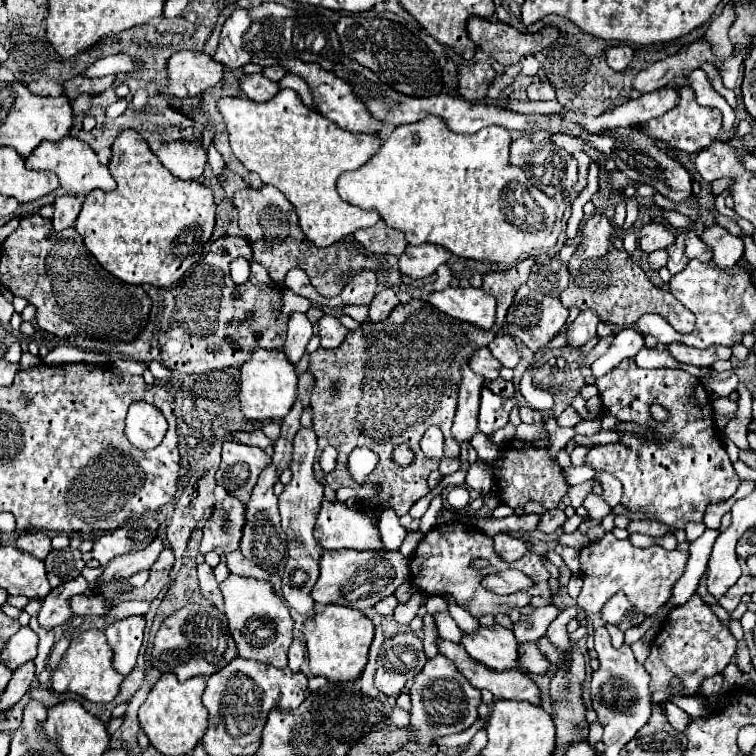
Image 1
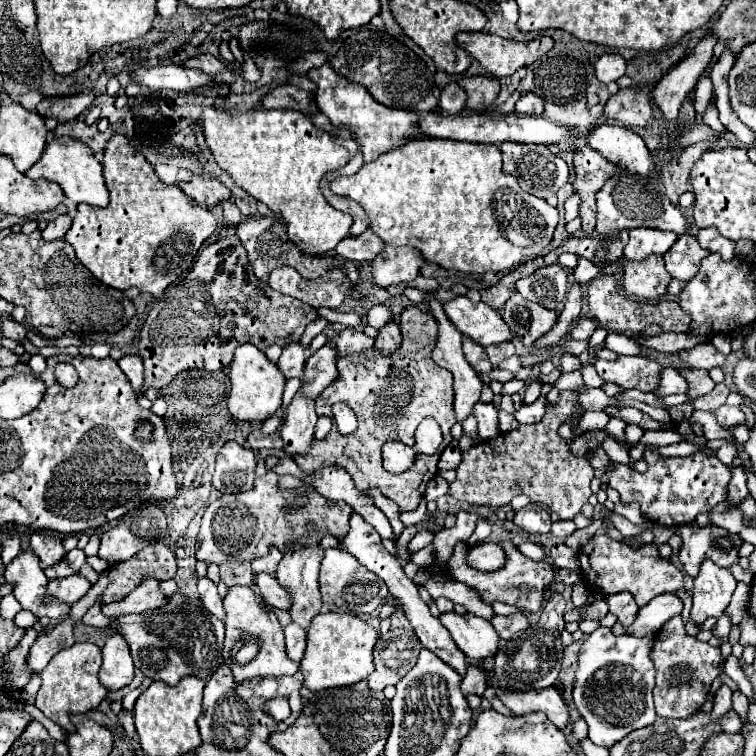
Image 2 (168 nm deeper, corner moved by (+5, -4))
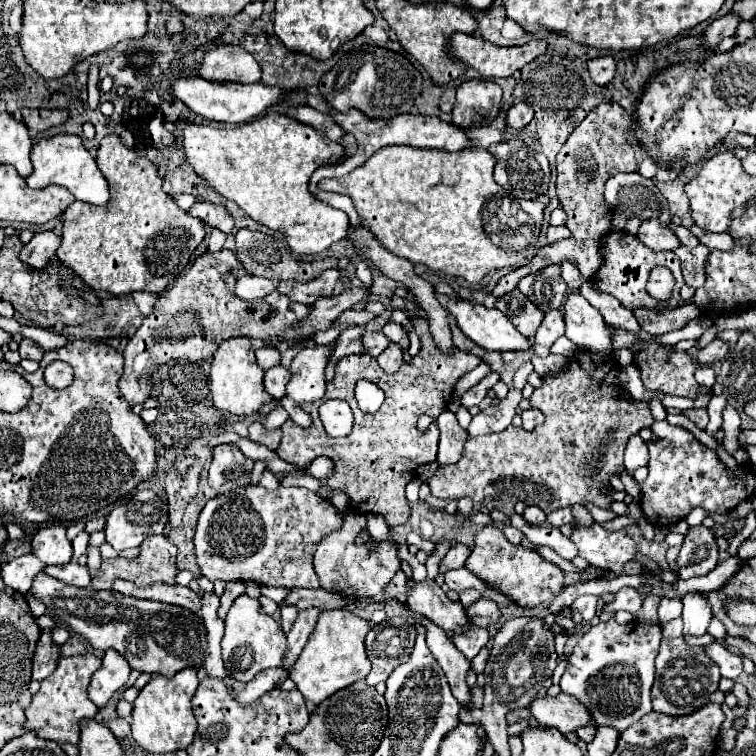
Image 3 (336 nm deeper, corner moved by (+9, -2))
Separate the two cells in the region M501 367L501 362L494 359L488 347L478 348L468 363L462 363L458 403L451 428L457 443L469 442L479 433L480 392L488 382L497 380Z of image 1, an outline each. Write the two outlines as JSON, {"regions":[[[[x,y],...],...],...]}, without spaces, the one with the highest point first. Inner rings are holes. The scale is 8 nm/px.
{"regions":[[[[488,347],[478,348],[468,362],[471,371],[476,375],[482,375],[486,382],[497,380],[500,376],[501,362],[494,359]]],[[[462,363],[461,376],[458,403],[451,428],[457,443],[469,442],[475,433],[479,433],[477,415],[480,409],[480,392],[487,385],[486,379],[473,373],[468,363]]]]}

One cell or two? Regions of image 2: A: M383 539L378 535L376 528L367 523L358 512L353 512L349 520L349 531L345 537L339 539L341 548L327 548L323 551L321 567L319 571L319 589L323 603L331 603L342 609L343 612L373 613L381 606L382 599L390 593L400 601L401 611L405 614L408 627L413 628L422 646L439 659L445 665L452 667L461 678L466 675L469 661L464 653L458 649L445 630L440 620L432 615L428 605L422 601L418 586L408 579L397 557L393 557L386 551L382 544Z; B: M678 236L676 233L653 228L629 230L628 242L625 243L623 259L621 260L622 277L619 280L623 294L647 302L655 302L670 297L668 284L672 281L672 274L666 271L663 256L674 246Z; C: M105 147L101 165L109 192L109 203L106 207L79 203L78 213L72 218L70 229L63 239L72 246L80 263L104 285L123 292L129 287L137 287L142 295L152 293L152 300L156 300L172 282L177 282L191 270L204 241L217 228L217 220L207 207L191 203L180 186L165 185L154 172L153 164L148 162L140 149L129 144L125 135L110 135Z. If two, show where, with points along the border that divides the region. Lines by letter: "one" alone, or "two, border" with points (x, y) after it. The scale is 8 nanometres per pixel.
A: two, border (341, 548), (353, 554), (371, 570), (386, 585), (389, 592)
B: two, border (662, 256), (653, 253), (639, 260), (630, 259), (626, 256), (623, 257)
C: one

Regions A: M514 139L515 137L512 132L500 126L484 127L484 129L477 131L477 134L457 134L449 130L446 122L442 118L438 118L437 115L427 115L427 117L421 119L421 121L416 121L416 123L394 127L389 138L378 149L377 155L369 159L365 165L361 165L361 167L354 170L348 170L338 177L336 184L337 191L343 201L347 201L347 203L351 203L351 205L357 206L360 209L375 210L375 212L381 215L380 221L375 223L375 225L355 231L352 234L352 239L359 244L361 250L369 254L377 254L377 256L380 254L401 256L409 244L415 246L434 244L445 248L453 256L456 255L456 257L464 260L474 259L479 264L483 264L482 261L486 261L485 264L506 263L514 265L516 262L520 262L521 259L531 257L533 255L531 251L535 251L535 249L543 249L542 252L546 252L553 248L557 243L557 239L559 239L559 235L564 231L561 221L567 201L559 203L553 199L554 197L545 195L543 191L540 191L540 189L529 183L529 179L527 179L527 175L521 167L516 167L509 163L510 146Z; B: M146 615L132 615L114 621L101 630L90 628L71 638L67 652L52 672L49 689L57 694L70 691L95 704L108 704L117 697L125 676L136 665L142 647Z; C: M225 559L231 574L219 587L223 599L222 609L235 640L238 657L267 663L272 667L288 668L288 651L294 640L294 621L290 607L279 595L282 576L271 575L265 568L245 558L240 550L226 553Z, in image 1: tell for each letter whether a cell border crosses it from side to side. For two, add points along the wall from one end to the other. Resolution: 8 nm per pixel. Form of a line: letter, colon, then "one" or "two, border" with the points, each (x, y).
A: two, border (381, 219), (395, 229), (398, 229), (409, 243)
B: two, border (104, 631), (109, 649), (113, 653), (112, 666), (124, 676)
C: two, border (231, 574), (264, 578), (278, 594)

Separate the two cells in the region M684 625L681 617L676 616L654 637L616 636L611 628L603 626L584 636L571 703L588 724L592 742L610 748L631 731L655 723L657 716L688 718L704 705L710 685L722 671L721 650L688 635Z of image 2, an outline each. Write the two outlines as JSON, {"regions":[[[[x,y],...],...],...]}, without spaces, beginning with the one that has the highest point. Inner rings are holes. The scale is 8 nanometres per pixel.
{"regions":[[[[680,616],[673,617],[654,636],[651,654],[655,667],[653,700],[657,716],[666,719],[688,718],[697,713],[707,700],[710,685],[722,671],[720,648],[709,645],[706,640],[691,637],[684,625]]],[[[603,626],[584,636],[578,651],[571,703],[588,724],[588,738],[596,745],[610,748],[631,731],[655,723],[653,644],[654,637],[616,636],[611,628]]]]}

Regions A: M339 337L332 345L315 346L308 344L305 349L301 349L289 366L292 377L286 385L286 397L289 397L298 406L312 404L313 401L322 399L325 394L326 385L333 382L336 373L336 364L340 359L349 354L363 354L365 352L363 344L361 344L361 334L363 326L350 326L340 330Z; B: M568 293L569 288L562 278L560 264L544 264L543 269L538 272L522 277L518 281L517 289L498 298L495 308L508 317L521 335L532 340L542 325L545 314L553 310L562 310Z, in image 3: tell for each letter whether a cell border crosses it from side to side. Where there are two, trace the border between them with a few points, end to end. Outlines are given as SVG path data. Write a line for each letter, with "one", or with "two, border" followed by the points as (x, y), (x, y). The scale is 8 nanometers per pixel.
A: two, border (332, 345), (323, 369), (324, 380), (327, 383)
B: two, border (517, 289), (531, 301), (545, 313)

